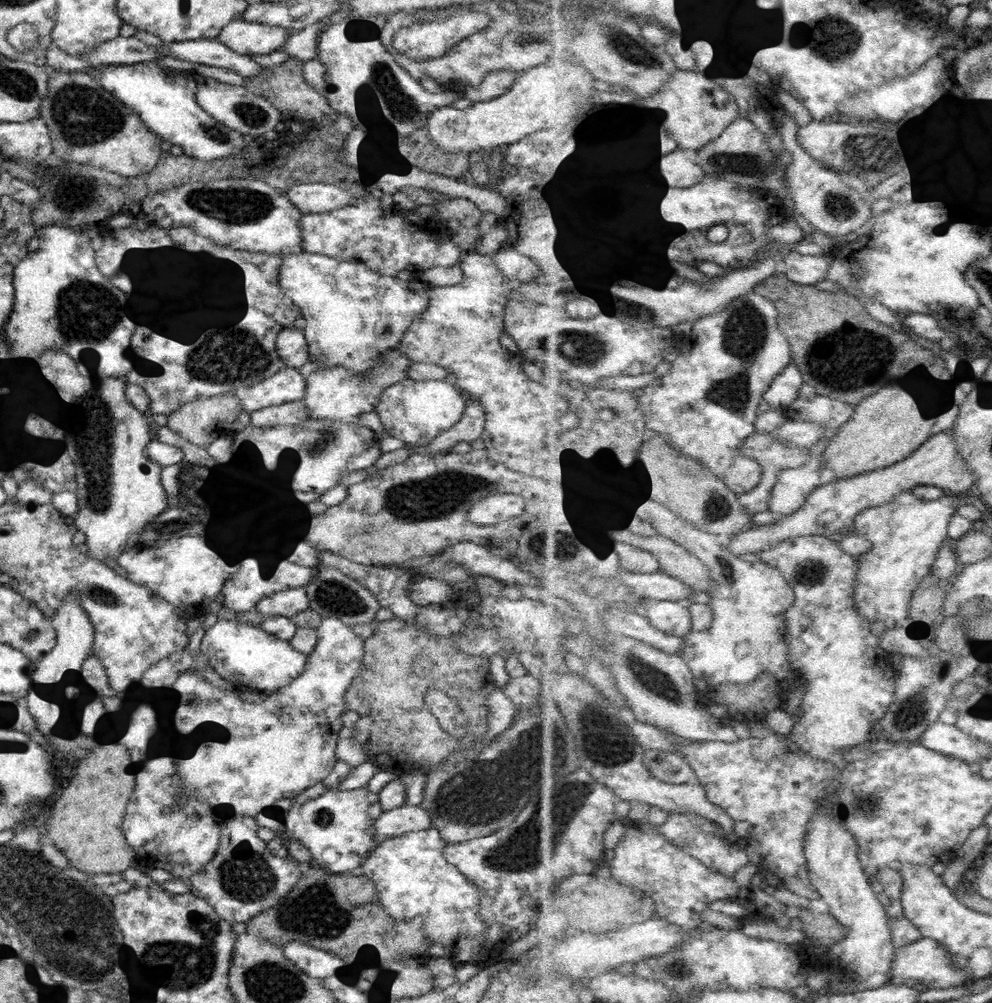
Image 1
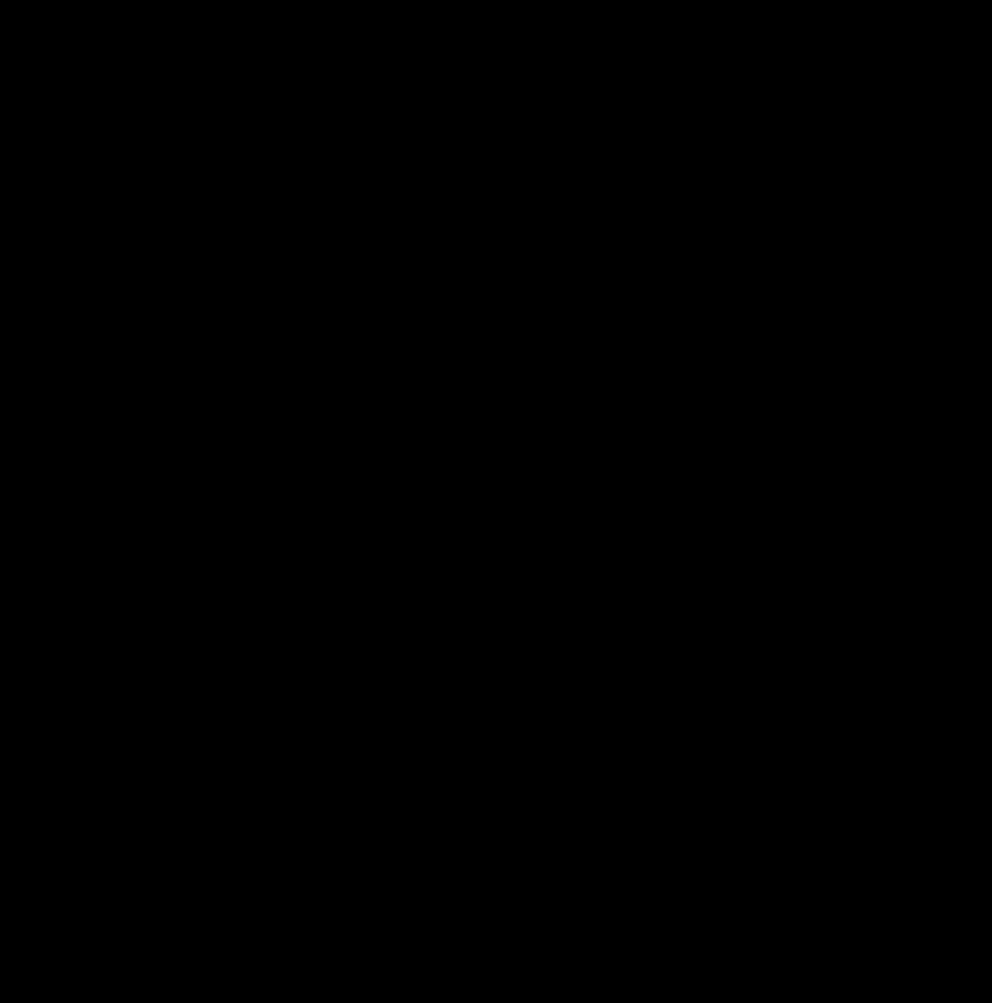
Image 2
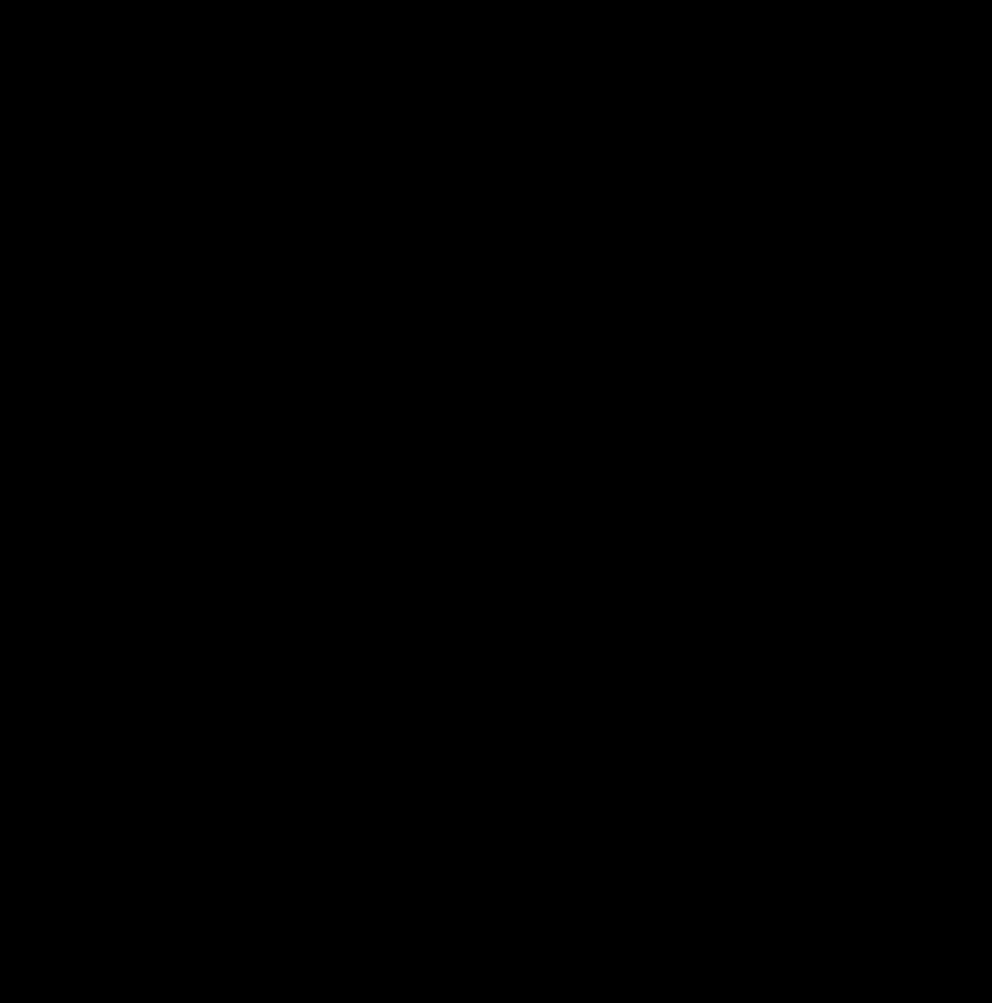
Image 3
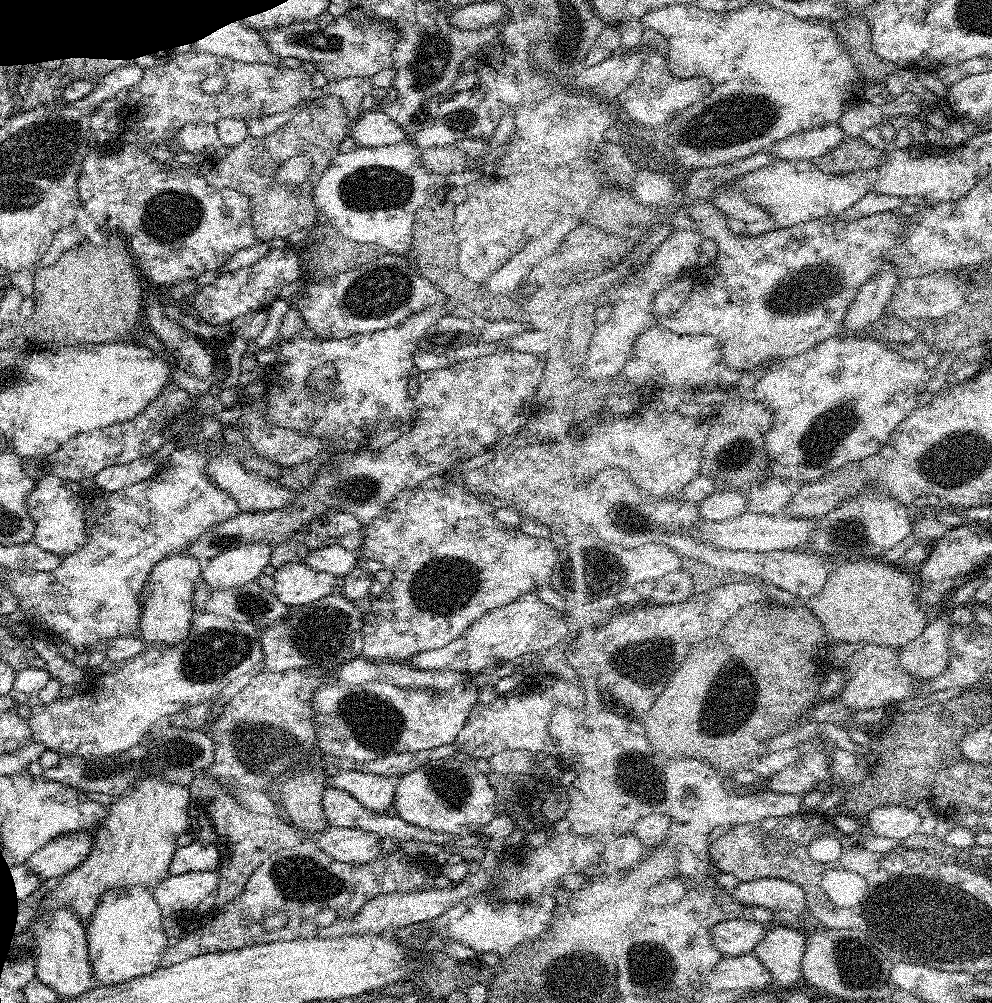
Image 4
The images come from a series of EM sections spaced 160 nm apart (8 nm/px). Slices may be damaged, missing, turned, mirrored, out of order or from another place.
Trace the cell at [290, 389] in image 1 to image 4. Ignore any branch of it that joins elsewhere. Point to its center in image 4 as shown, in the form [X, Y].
[374, 793]

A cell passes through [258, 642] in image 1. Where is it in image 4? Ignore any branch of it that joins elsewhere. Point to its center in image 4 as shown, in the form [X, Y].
[242, 565]

